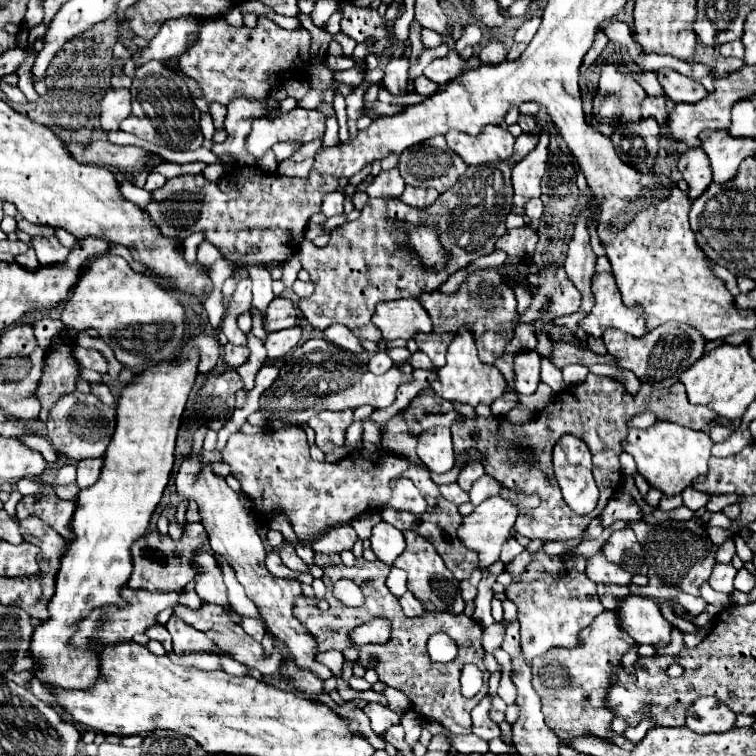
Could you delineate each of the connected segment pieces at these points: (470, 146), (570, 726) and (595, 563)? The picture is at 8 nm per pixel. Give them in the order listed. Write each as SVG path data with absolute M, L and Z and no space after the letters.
M486 125L480 135L450 131L446 133L446 141L448 147L466 161L466 165L510 159L514 151L514 137L508 133L508 129L496 125Z
M604 611L592 625L580 631L578 645L570 649L550 649L548 653L534 657L530 661L532 667L532 687L542 699L544 715L548 725L560 737L560 741L574 741L582 735L592 735L598 739L606 739L626 751L632 751L634 745L628 743L622 735L614 735L610 731L610 721L614 719L612 711L608 711L604 697L608 693L610 679L616 673L616 665L630 649L632 637L624 633L616 621L616 613Z
M598 551L594 557L588 559L588 577L598 583L616 583L616 585L630 585L632 575L624 571L620 565L610 563L602 551Z

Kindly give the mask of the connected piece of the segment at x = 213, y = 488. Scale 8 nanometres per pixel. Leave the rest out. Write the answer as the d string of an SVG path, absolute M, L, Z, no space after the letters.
M190 457L182 463L182 467L176 475L176 489L178 489L180 499L194 499L198 503L202 525L206 527L206 531L210 535L212 551L222 555L226 559L226 563L234 569L238 583L246 589L246 595L258 607L258 613L264 619L266 629L286 645L288 655L292 657L296 667L312 671L322 681L330 679L332 671L326 665L316 661L318 651L316 651L314 637L308 633L308 629L298 619L294 619L294 613L292 613L294 599L302 593L300 581L274 577L266 569L266 565L264 565L266 551L256 533L258 523L256 523L254 515L248 509L244 509L244 505L240 503L240 495L230 489L224 477L216 477L212 473L210 465L198 473L198 465L200 465L200 457Z

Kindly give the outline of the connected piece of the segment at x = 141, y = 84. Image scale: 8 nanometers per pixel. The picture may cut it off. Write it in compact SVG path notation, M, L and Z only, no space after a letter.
M148 61L136 67L132 79L132 113L120 123L120 131L138 135L154 145L166 145L170 149L198 149L202 147L200 111L196 109L186 81L164 67L164 63Z

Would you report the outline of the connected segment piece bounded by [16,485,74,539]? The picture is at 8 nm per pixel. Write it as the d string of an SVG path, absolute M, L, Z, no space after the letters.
M46 485L44 493L22 497L18 503L18 519L26 517L40 517L52 529L56 529L62 537L72 539L74 533L70 531L70 521L74 513L74 501L62 501L56 497L54 487Z

